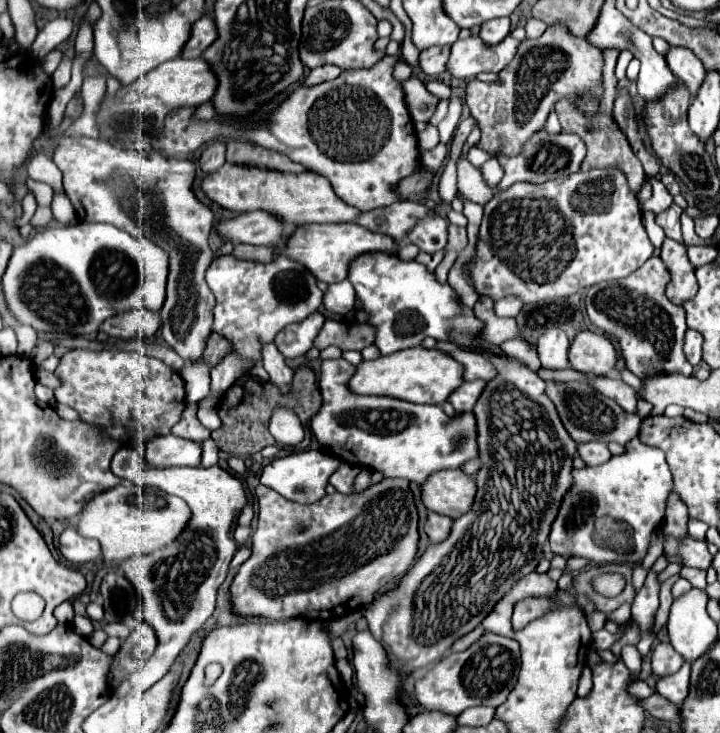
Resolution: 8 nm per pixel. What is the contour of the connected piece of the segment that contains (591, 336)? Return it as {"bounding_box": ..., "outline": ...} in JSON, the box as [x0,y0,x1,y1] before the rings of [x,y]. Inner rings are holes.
{"bounding_box":[569,332,617,374],"outline":[[[579,332],[569,346],[569,366],[583,374],[609,374],[615,368],[617,352],[613,344],[595,332]]]}

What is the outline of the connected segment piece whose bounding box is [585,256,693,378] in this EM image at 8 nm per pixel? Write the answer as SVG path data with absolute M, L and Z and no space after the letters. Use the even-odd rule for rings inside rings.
M651 256L639 270L621 280L595 284L585 294L589 320L619 342L625 366L641 376L651 372L681 372L693 374L693 366L683 356L683 336L687 330L685 310L675 306L665 296L671 274L659 256Z

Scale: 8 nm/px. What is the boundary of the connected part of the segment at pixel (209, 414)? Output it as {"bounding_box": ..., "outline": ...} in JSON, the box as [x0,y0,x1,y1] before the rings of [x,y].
{"bounding_box":[199,402,221,430],"outline":[[[201,402],[201,408],[199,408],[199,422],[209,428],[209,430],[217,430],[221,428],[221,418],[217,416],[217,408],[215,404],[209,404],[209,402]]]}

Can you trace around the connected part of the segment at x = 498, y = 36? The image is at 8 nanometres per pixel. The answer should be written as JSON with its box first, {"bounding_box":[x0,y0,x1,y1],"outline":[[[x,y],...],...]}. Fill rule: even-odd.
{"bounding_box":[479,18,511,46],"outline":[[[497,18],[497,20],[489,20],[481,26],[479,36],[489,44],[495,46],[499,44],[507,34],[510,32],[511,22],[510,18]]]}

